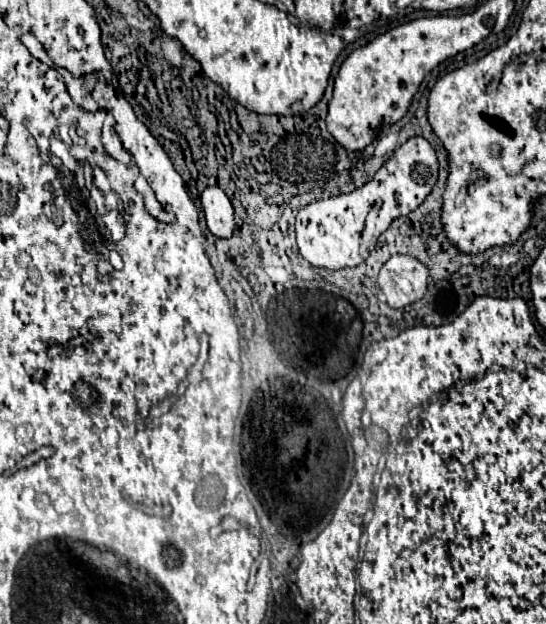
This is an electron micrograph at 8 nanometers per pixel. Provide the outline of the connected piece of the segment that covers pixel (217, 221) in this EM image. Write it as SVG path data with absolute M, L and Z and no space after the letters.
M205 188L201 194L203 212L207 218L207 226L217 238L231 238L235 230L233 206L227 194L221 188Z

